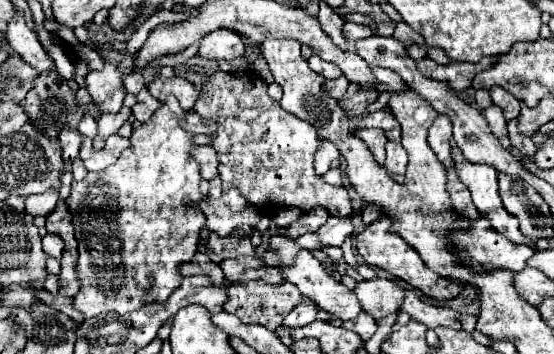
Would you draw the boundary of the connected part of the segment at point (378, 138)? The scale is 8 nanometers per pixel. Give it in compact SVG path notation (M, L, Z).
M372 128L372 130L364 130L364 132L356 132L356 136L366 142L366 146L370 148L374 160L378 164L384 164L384 158L386 158L386 154L384 154L384 146L386 146L384 132L380 128Z

